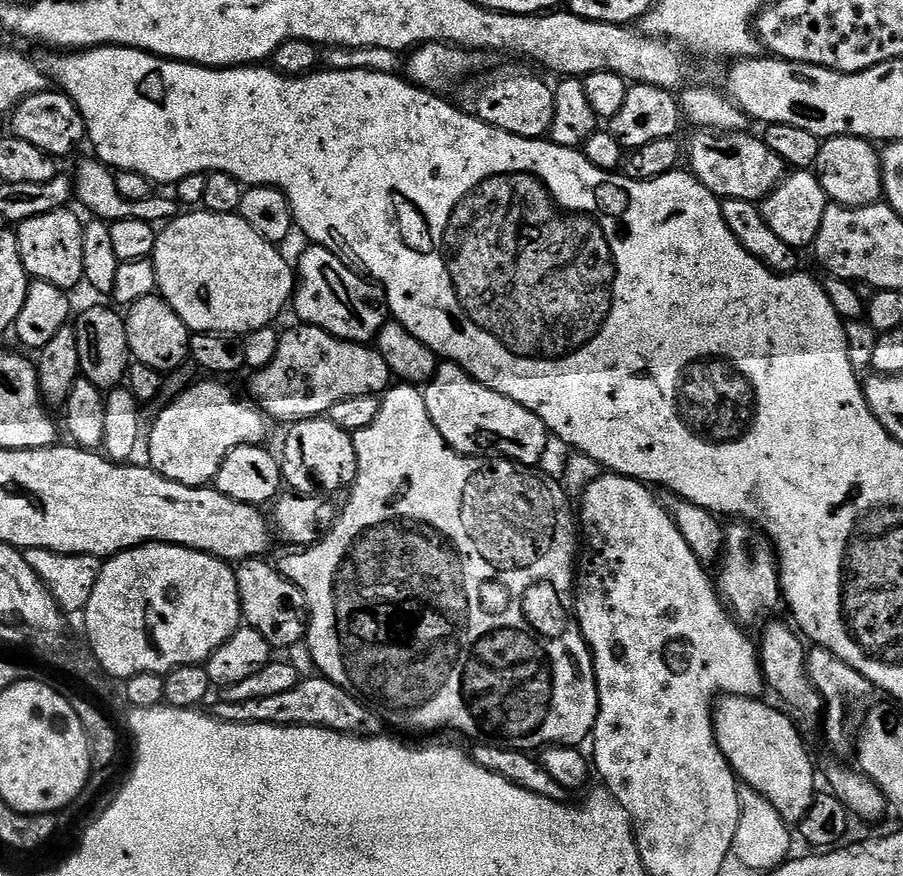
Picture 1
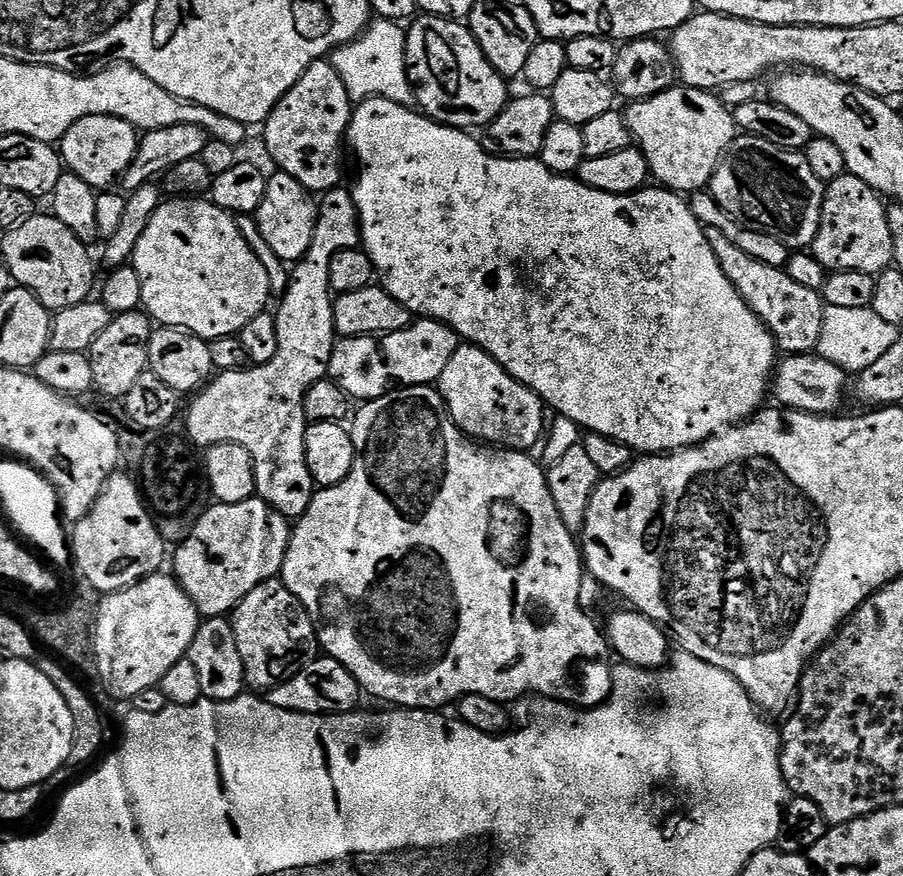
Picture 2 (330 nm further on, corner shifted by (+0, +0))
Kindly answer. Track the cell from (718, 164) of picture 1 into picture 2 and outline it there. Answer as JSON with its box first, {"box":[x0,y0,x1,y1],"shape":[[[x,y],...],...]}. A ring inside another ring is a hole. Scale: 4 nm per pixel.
{"box":[626,86,738,194],"shape":[[[673,86],[664,92],[654,94],[650,98],[627,105],[626,115],[635,147],[639,148],[646,158],[649,173],[655,179],[657,176],[660,179],[657,181],[663,187],[673,192],[691,194],[707,189],[711,185],[714,170],[738,135],[733,109],[727,108],[716,96],[719,95],[703,92],[697,88]]]}

